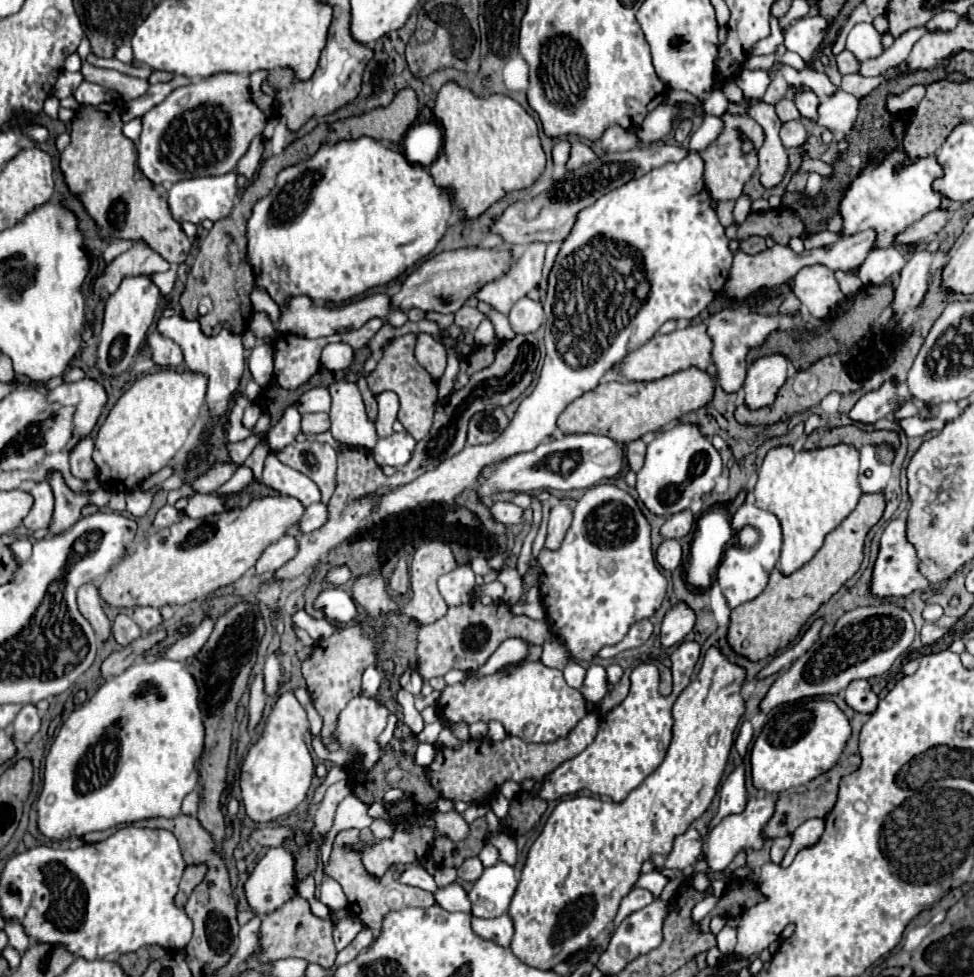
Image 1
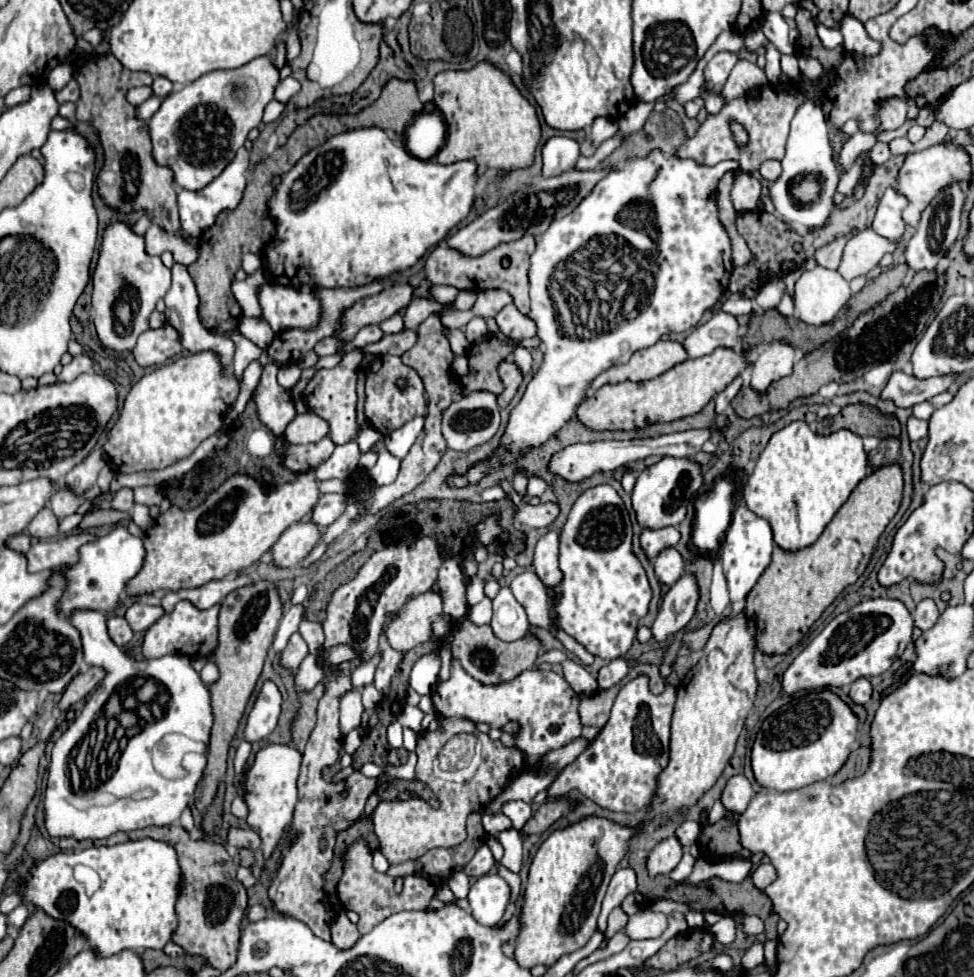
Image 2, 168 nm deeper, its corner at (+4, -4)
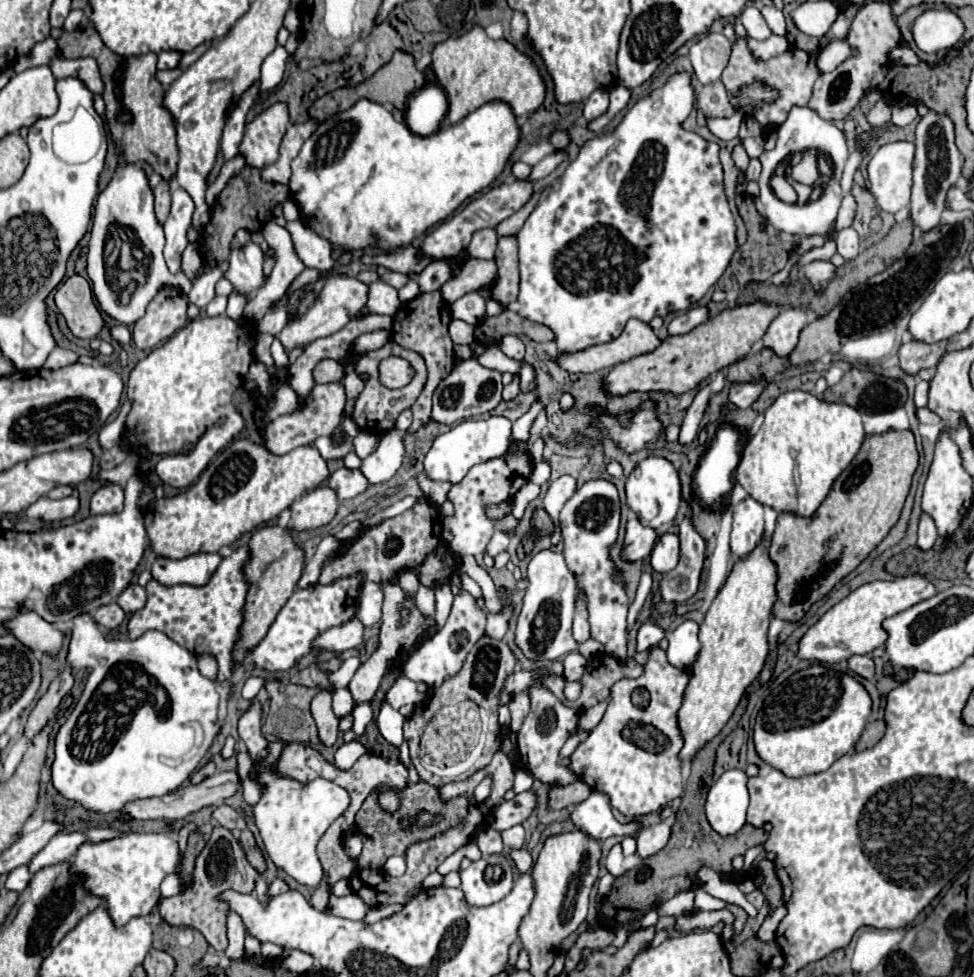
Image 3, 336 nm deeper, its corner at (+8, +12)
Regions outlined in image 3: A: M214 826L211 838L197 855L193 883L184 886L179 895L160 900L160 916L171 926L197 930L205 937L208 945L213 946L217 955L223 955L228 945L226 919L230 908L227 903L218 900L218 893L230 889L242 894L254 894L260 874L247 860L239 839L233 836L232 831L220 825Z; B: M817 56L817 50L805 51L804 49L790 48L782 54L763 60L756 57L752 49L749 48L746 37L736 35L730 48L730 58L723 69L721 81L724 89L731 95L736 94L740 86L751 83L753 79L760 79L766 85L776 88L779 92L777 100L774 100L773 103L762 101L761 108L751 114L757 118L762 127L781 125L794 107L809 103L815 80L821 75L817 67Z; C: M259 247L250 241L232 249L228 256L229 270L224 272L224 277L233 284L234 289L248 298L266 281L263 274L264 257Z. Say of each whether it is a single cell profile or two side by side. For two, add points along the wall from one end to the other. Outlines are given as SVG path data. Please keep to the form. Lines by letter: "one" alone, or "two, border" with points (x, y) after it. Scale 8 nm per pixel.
A: one
B: one
C: one

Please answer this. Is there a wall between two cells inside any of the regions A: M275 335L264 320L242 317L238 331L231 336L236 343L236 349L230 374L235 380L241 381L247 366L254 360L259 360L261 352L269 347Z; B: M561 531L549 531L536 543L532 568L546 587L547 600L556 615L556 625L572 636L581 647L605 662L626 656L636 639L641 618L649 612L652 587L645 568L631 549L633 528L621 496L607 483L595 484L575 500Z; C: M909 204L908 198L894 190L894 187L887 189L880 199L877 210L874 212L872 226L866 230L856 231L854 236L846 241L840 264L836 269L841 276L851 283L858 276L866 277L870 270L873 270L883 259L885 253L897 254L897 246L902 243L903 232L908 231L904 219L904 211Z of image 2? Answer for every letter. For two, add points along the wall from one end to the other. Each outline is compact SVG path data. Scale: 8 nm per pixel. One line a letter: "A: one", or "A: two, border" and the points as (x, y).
A: two, border (237, 332), (253, 341), (262, 350)
B: two, border (559, 531), (557, 562), (561, 578), (557, 583), (546, 587)
C: two, border (870, 228), (889, 239), (899, 238), (901, 240)

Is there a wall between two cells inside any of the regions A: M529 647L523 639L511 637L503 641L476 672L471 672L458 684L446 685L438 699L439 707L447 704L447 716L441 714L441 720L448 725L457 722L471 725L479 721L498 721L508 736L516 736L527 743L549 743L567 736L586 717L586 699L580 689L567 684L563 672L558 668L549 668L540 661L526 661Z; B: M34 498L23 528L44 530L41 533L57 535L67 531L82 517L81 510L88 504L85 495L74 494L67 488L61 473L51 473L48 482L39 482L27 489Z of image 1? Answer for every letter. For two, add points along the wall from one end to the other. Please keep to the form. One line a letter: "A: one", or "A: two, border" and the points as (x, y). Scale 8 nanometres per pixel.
A: two, border (525, 661), (522, 660), (480, 677), (469, 675)
B: two, border (48, 482), (53, 494), (53, 511), (50, 524), (46, 529), (47, 531)

